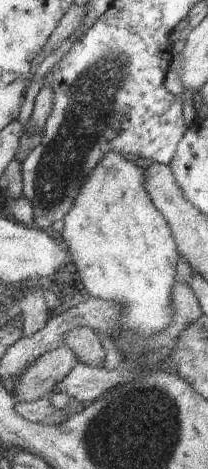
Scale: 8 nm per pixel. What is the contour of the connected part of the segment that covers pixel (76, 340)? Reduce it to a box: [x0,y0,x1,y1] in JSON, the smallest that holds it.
[61,327,107,367]

